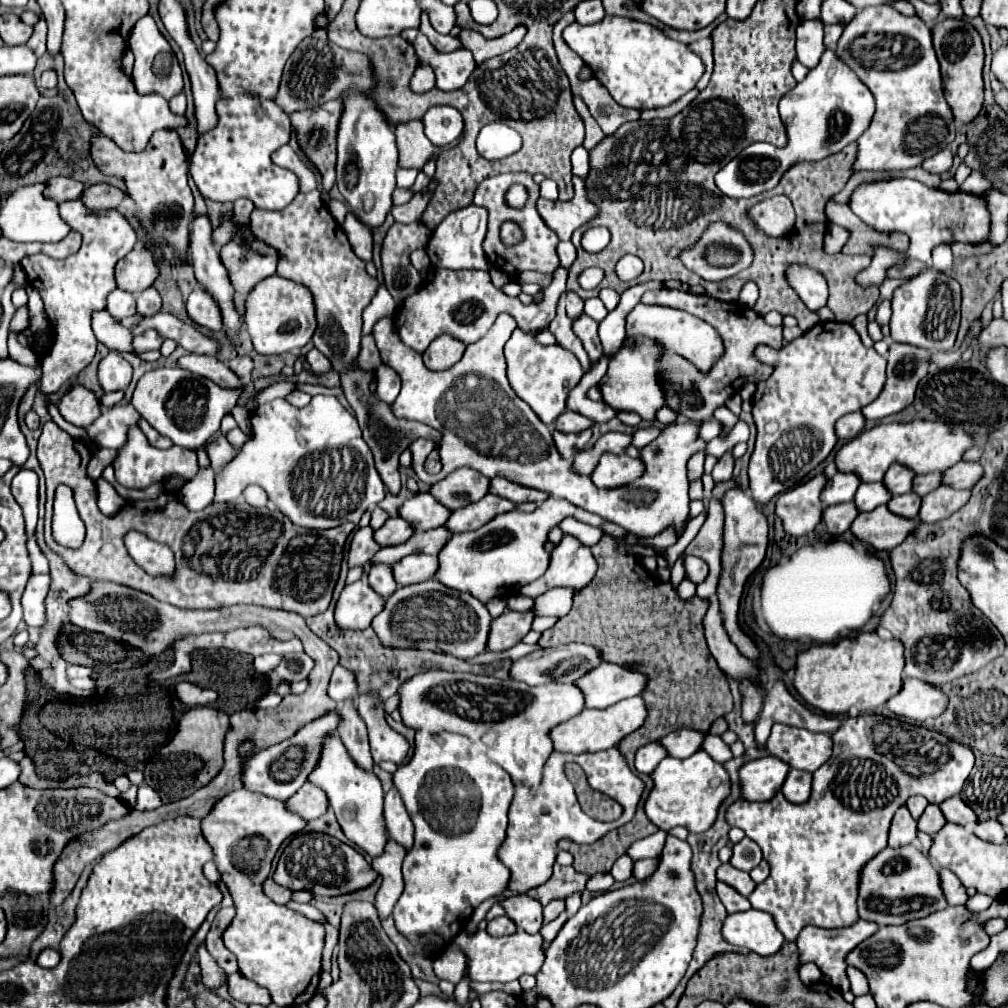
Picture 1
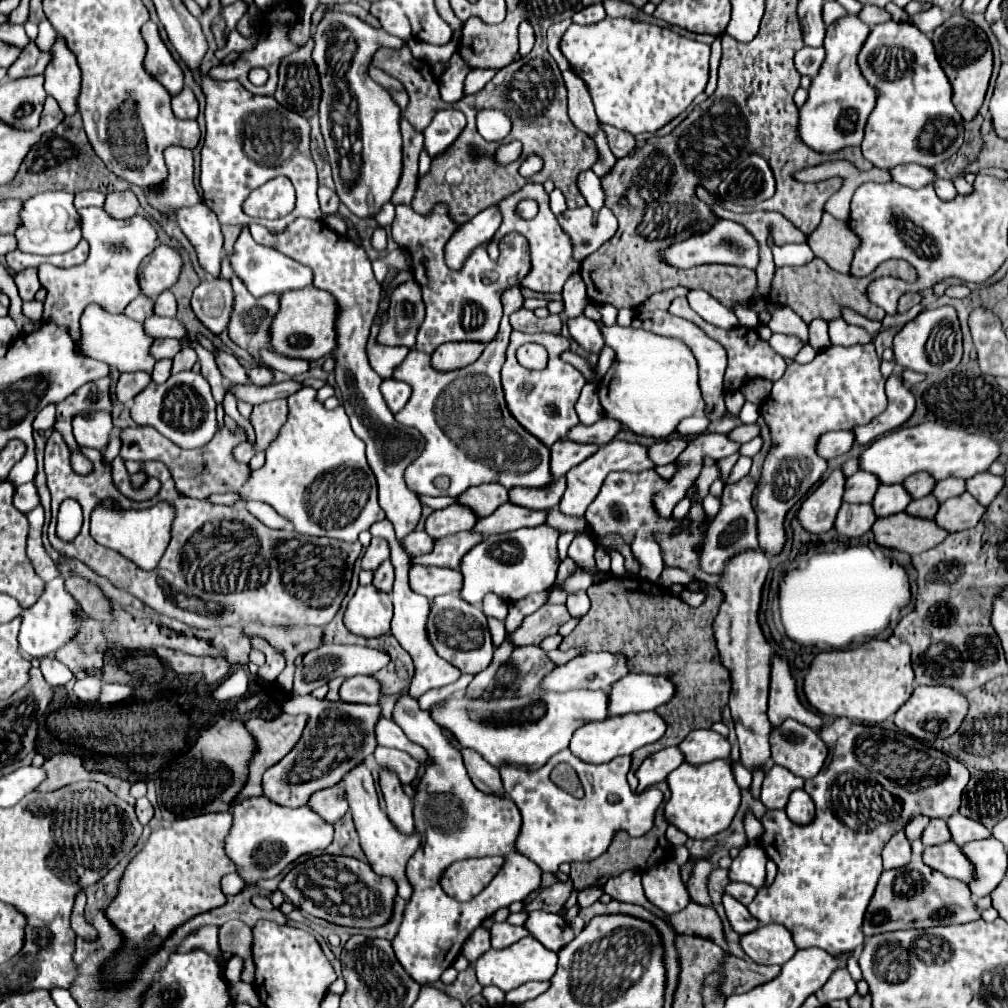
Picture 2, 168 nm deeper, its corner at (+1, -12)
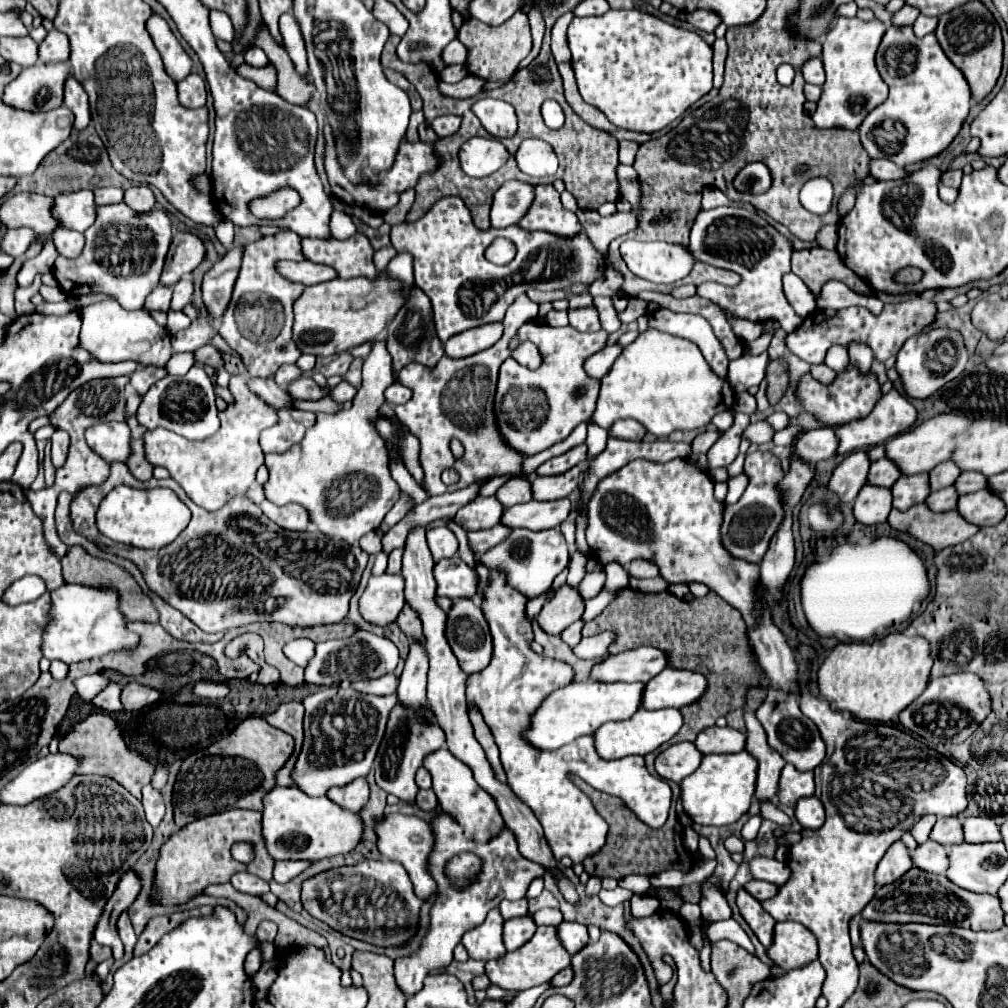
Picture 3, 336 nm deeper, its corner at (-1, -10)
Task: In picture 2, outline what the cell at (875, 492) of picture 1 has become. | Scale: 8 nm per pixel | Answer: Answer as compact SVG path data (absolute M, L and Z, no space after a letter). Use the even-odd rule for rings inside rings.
M881 484L873 498L873 510L877 512L877 516L891 516L905 510L911 500L913 498L903 488L903 484Z

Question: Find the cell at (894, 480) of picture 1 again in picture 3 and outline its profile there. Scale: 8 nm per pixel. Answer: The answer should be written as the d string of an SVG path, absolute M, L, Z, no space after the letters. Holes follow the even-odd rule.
M943 462L939 466L935 466L931 472L929 472L929 484L931 484L931 490L941 490L941 488L947 488L955 482L955 478L961 474L961 470L953 464L953 462Z

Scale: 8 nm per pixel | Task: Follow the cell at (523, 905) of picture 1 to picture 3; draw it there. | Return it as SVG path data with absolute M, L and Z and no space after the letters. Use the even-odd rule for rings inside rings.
M563 920L557 926L557 938L569 954L575 954L575 950L583 948L589 942L587 928L579 922L567 922L567 920Z

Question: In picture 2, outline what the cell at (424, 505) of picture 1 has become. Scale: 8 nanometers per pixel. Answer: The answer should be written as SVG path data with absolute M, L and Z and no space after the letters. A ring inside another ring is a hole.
M453 504L449 508L435 510L427 518L425 530L433 538L445 538L449 534L457 534L457 532L463 532L463 530L473 530L475 522L477 522L477 516L469 506Z

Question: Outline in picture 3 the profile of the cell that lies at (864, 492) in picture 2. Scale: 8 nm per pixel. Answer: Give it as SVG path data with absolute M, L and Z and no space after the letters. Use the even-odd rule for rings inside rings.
M881 458L871 464L869 474L867 474L867 484L891 488L899 476L901 476L899 468L889 458Z

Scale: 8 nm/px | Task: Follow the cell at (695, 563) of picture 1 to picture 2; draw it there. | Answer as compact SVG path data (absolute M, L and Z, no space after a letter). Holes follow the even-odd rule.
M745 476L741 482L725 486L723 496L721 496L721 510L715 516L715 520L711 522L709 530L707 530L707 538L705 538L705 546L703 546L703 558L701 558L701 568L705 572L713 572L713 574L721 574L725 570L725 564L747 550L757 550L759 542L757 542L757 516L755 510L751 506L751 496L755 490L757 482L751 476Z

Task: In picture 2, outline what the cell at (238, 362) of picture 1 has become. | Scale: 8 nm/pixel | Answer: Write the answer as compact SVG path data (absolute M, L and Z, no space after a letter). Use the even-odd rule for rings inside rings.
M265 364L251 368L247 374L249 374L249 380L253 384L257 384L257 386L267 386L267 384L273 382L273 370L269 366L265 366Z

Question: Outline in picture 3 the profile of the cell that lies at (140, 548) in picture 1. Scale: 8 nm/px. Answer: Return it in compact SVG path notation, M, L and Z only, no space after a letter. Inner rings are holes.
M117 486L101 500L95 518L99 532L113 542L157 551L169 546L179 536L179 532L189 524L191 512L173 490L133 490L129 486Z

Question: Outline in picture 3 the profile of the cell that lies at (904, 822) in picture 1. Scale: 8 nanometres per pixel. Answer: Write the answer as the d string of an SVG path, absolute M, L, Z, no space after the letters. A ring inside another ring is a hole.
M897 840L885 852L885 858L877 866L877 874L875 874L877 886L883 886L887 882L893 882L895 878L903 876L911 866L913 866L913 860L911 860L911 854L909 854L907 846L901 840Z

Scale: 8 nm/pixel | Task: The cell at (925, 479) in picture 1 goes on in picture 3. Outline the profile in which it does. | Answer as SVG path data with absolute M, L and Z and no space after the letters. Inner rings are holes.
M961 472L953 486L957 488L957 494L969 494L987 488L987 478L979 472Z

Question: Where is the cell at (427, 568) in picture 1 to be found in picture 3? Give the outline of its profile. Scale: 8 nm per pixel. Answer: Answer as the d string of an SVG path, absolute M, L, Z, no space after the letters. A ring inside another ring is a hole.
M443 558L433 566L433 576L437 582L437 596L473 598L477 586L477 574L459 558Z

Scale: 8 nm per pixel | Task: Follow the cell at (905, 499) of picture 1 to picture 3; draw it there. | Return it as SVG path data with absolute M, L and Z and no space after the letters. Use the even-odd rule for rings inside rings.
M943 488L939 492L931 492L925 500L927 508L933 512L947 512L947 510L955 510L955 502L957 502L957 494L955 488Z

